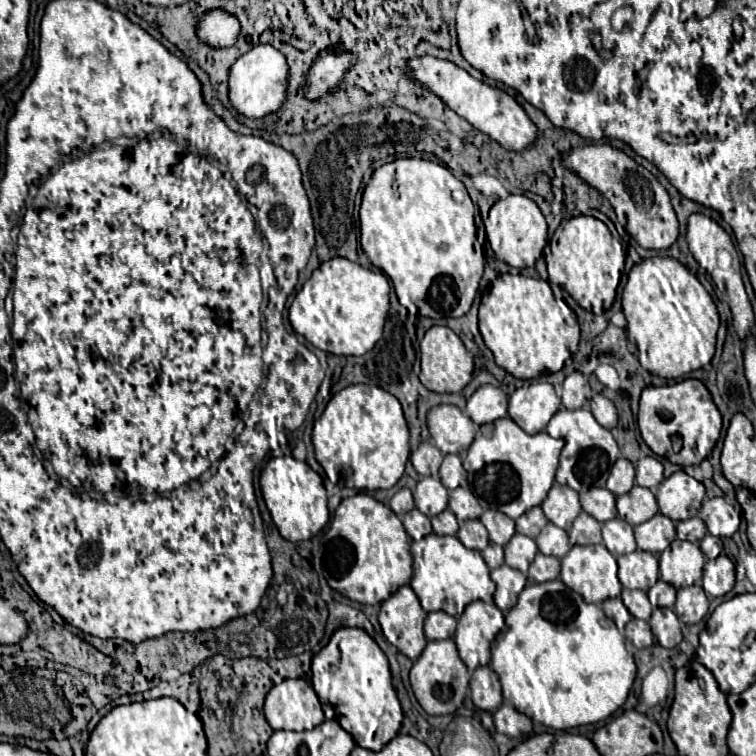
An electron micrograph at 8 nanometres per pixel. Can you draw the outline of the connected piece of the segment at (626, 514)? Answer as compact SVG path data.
M634 485L628 493L620 495L616 499L616 507L618 507L620 519L628 521L632 527L652 519L658 513L658 503L654 493L640 485Z

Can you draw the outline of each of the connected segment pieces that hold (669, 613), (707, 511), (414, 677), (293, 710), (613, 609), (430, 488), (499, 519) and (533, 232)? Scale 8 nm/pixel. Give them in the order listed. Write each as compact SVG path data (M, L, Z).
M656 609L650 617L650 627L656 641L666 649L672 649L682 641L680 621L672 609Z
M722 497L706 499L702 503L698 517L706 523L708 533L716 537L730 537L738 531L740 525L740 513L732 505L728 505Z
M452 639L428 641L422 655L414 661L414 667L410 669L412 691L414 691L416 699L418 699L418 703L422 705L422 709L428 715L454 713L464 703L464 697L466 697L466 691L468 691L468 679L470 679L468 669L460 661L456 645L454 645Z
M284 679L280 685L274 685L264 701L264 715L270 723L270 727L286 729L286 731L306 731L324 721L324 713L320 707L320 701L312 689L312 685L306 679Z
M616 597L616 599L606 599L606 601L602 603L602 609L604 609L604 613L606 613L610 619L614 619L614 623L616 623L616 627L618 627L620 631L624 631L624 625L632 619L632 615L628 613L628 609L624 607L624 603L622 603L620 597Z
M422 477L414 489L414 501L418 511L436 517L448 507L448 489L436 477Z
M488 509L488 511L482 513L480 521L482 521L484 527L488 529L490 541L496 543L496 545L502 545L502 547L504 547L504 545L512 539L512 535L516 533L516 531L514 531L514 521L512 521L510 517L506 517L504 513L500 513L500 511Z
M508 195L506 199L496 201L484 225L487 241L496 253L496 259L502 259L518 269L534 267L536 259L542 256L542 251L548 243L548 226L544 221L544 215L538 209L538 205L524 195Z

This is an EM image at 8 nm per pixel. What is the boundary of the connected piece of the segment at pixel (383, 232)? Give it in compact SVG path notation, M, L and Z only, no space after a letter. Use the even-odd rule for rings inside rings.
M398 159L372 173L360 205L359 243L370 263L386 273L396 289L400 303L410 311L412 303L418 315L432 319L462 317L474 301L486 263L482 245L476 237L474 203L462 181L450 169L424 159Z

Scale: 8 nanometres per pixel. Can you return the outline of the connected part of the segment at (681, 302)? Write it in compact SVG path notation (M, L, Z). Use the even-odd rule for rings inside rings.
M670 257L646 259L632 267L622 293L628 339L638 345L640 365L662 379L678 379L710 363L720 318L704 285Z

